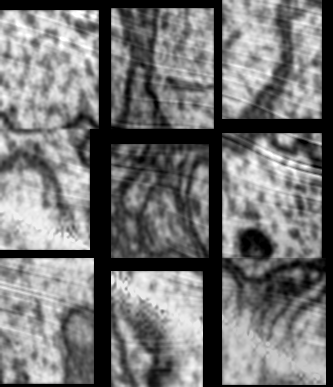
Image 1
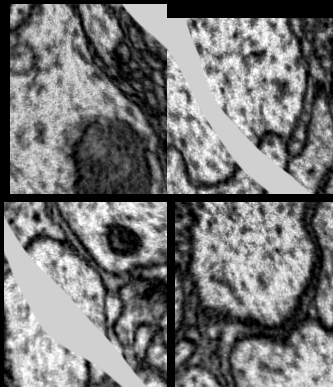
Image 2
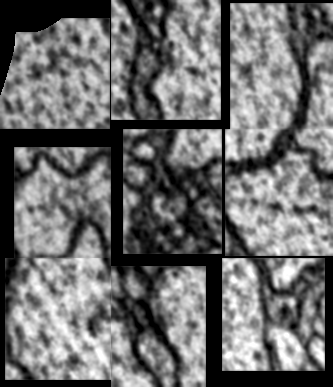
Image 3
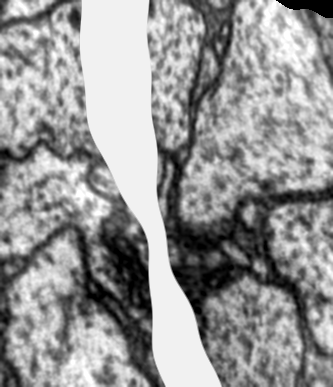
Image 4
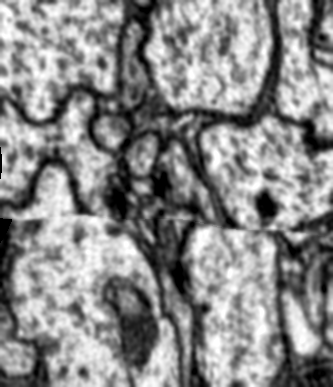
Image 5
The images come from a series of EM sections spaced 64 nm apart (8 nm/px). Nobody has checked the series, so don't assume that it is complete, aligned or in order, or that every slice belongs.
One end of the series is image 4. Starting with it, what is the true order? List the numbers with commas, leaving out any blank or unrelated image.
4, 3, 5, 1, 2

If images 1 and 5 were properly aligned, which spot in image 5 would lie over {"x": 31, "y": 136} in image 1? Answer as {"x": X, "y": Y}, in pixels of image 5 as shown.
{"x": 49, "y": 132}

